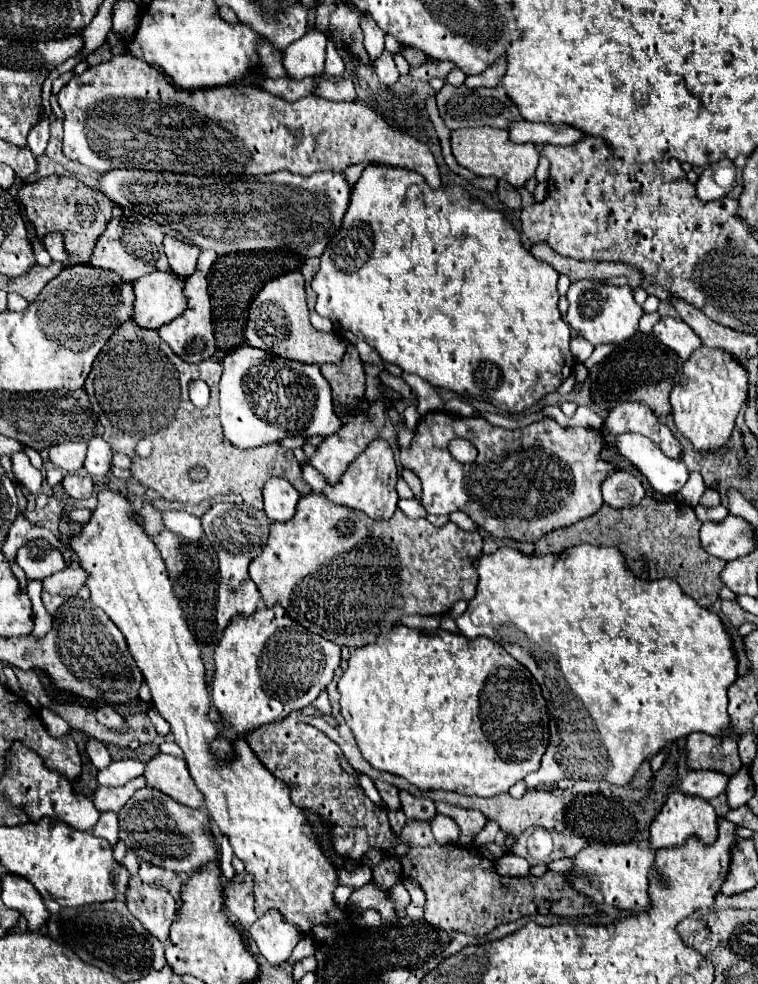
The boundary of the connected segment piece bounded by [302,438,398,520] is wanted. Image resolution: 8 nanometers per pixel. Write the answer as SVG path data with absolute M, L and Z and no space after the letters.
M380 438L372 440L364 448L364 452L354 462L348 464L346 472L340 476L336 484L328 484L328 480L320 476L320 472L316 472L310 464L302 466L302 472L304 472L304 480L312 486L312 492L324 494L328 500L336 504L362 510L370 518L376 518L376 520L388 520L396 512L396 504L398 504L398 492L396 492L398 476L396 474L398 470L394 464L394 452L386 440L380 440Z

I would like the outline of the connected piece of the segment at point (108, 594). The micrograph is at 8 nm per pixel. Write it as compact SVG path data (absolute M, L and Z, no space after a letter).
M104 488L98 492L98 506L92 514L92 520L84 526L84 530L78 536L72 536L70 546L80 566L86 568L86 572L90 574L90 600L94 606L102 608L124 634L128 650L150 686L152 702L156 704L160 716L170 724L170 732L174 734L176 744L184 750L184 760L198 790L204 794L204 806L208 808L208 814L212 816L218 830L230 838L234 854L244 862L246 870L254 874L256 914L262 916L268 908L278 908L282 916L286 916L288 922L296 924L302 932L312 934L312 938L322 940L326 944L334 944L338 932L346 932L352 928L348 922L348 912L344 912L332 902L332 892L338 886L336 870L332 862L322 854L304 812L290 802L290 788L266 770L266 766L254 756L252 748L244 738L232 740L232 758L218 760L218 756L214 754L212 742L220 736L224 726L208 718L212 700L208 684L204 680L206 670L200 658L200 648L188 628L182 602L174 594L172 580L168 576L160 550L144 532L144 526L134 518L134 512L136 510L132 502L122 492Z

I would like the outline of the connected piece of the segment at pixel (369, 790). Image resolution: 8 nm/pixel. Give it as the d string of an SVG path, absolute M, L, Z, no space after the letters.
M358 772L358 782L360 782L362 790L364 790L366 794L370 794L370 796L372 796L372 802L376 802L376 804L382 804L382 798L380 798L378 790L376 790L376 786L372 784L372 780L370 780L368 776L364 776L364 774L360 774L360 772Z

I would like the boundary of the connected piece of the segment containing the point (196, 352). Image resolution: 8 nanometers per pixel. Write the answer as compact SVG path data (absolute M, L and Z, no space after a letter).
M202 250L198 264L196 264L196 272L190 276L188 280L188 310L178 316L176 320L172 320L170 324L164 324L162 328L158 328L160 338L186 362L204 362L210 356L214 356L216 352L216 338L214 338L214 316L212 316L212 304L210 304L210 294L208 294L208 272L214 264L216 252L212 250Z

